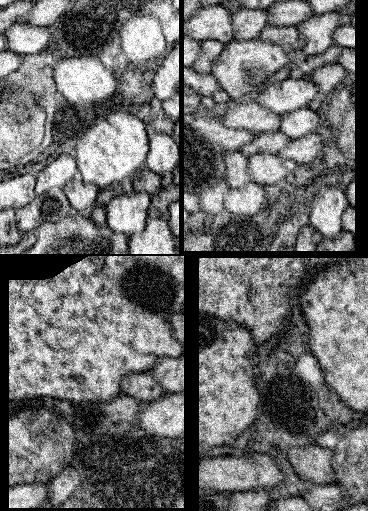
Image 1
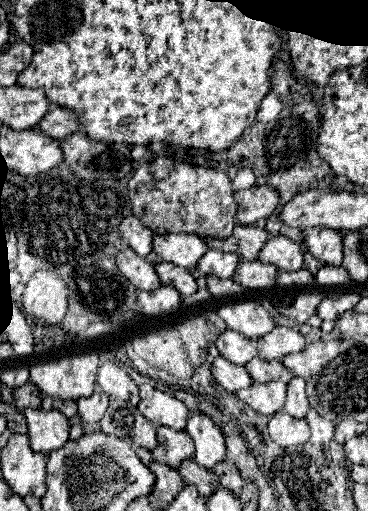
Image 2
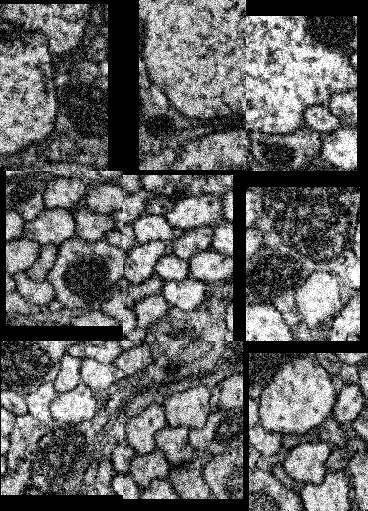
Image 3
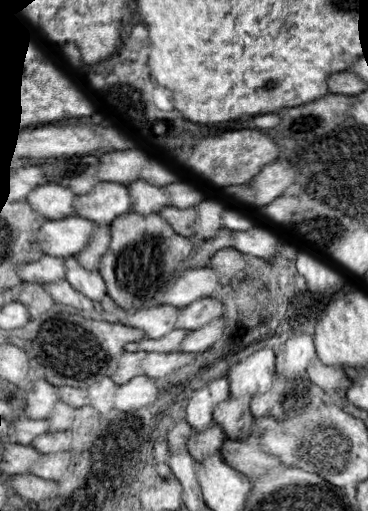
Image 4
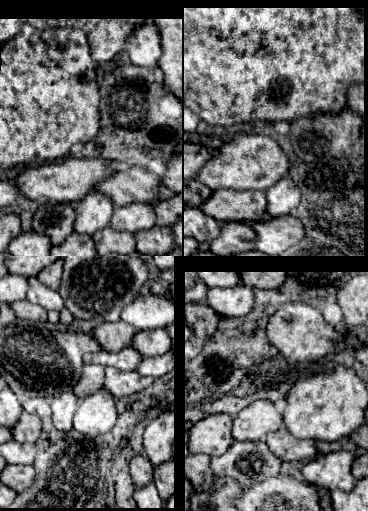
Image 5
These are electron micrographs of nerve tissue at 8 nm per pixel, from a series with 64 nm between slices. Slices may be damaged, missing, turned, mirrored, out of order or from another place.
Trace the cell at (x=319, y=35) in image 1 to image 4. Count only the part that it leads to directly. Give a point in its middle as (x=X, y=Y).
(x=209, y=222)

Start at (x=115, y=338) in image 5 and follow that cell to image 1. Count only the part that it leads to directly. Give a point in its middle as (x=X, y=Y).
(x=253, y=117)

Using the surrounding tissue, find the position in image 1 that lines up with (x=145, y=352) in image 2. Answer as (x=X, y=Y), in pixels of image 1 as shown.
(x=30, y=143)

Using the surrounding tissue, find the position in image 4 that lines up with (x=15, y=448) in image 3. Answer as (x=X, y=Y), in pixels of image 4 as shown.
(x=72, y=440)

